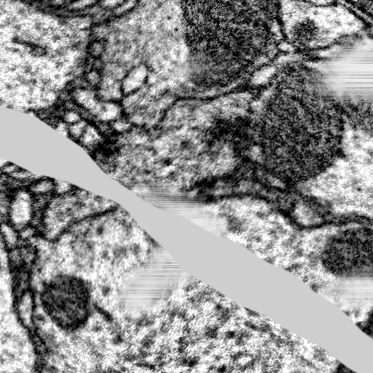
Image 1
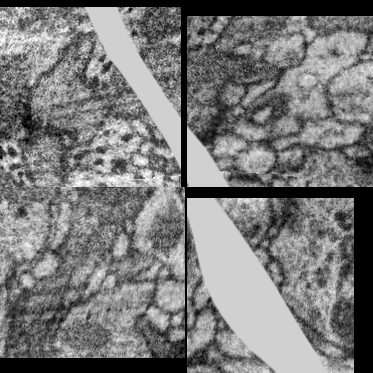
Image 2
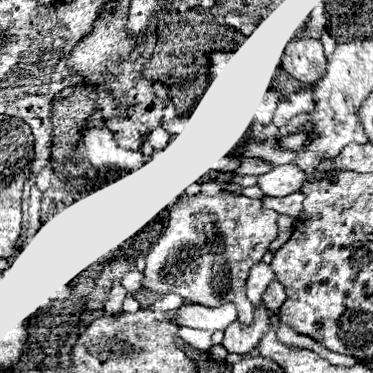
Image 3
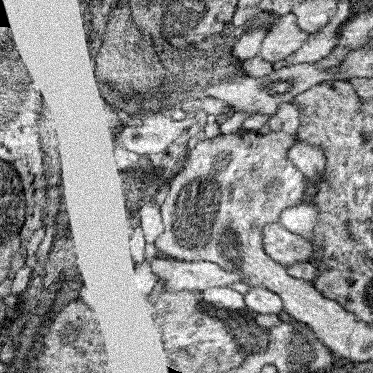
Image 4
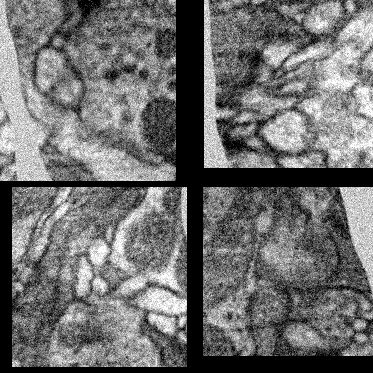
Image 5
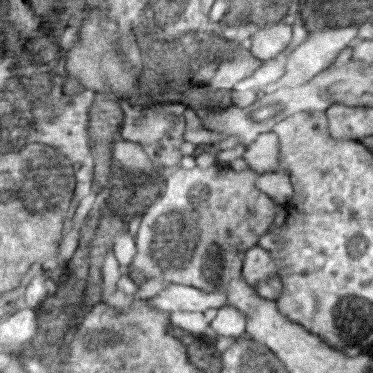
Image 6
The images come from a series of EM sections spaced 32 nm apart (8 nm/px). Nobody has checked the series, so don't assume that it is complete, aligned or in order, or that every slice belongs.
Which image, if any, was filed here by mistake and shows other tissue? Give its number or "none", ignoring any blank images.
1

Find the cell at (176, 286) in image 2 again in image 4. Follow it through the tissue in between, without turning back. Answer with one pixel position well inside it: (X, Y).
(177, 276)

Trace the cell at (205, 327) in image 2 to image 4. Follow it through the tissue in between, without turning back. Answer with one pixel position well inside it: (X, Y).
(264, 302)

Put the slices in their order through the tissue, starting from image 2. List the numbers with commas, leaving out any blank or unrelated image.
2, 3, 5, 6, 4

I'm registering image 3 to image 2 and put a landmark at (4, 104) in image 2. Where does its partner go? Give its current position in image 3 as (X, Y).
(38, 71)

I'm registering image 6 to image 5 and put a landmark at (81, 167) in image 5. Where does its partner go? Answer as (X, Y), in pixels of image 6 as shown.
(276, 353)

